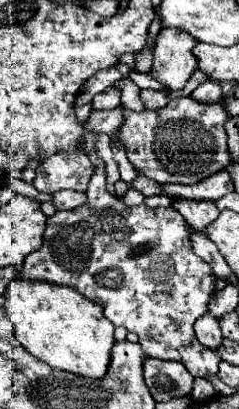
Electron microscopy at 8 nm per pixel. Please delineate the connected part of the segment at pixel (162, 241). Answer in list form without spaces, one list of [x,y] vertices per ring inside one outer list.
[[[96,150],[88,154],[94,162],[94,174],[88,186],[88,202],[76,210],[56,212],[48,218],[44,242],[40,250],[26,256],[20,278],[26,282],[44,280],[50,284],[64,284],[78,290],[78,294],[86,296],[94,304],[100,304],[106,318],[114,326],[124,326],[128,332],[138,334],[138,342],[150,358],[182,362],[192,376],[214,376],[222,358],[218,352],[208,350],[196,340],[194,322],[208,312],[216,278],[210,266],[202,262],[194,250],[190,250],[190,230],[186,226],[186,220],[182,214],[178,214],[178,210],[174,210],[174,206],[124,206],[114,194],[106,190],[106,162],[96,154]]]

